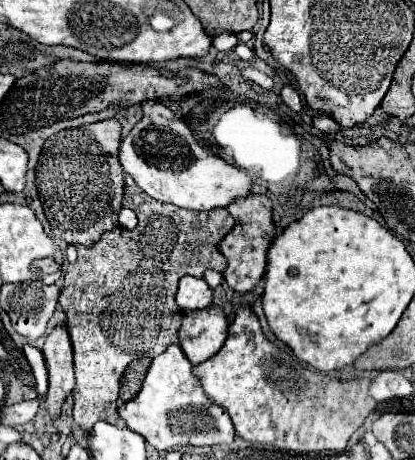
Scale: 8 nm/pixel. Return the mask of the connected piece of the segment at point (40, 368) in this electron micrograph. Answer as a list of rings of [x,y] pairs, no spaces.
[[[24,345],[24,353],[26,353],[26,359],[34,371],[34,377],[36,377],[38,397],[44,397],[48,391],[48,369],[44,363],[44,353],[42,353],[42,349],[38,349],[34,345]]]

